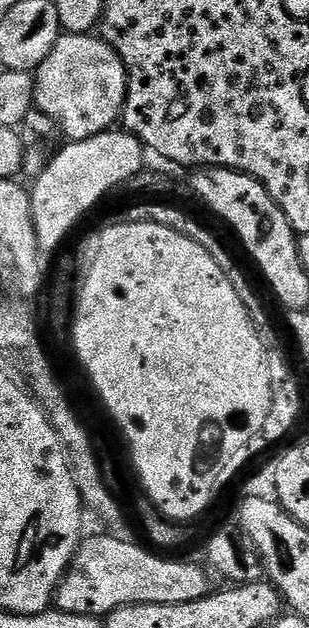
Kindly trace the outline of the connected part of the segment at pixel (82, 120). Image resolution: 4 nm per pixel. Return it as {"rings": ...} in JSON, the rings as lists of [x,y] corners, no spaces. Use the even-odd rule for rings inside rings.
{"rings":[[[97,35],[59,36],[56,46],[52,46],[52,54],[44,58],[38,71],[33,73],[33,78],[34,108],[48,114],[48,118],[56,122],[59,133],[67,141],[87,140],[101,132],[111,131],[119,123],[126,101],[126,67],[114,47]]]}

